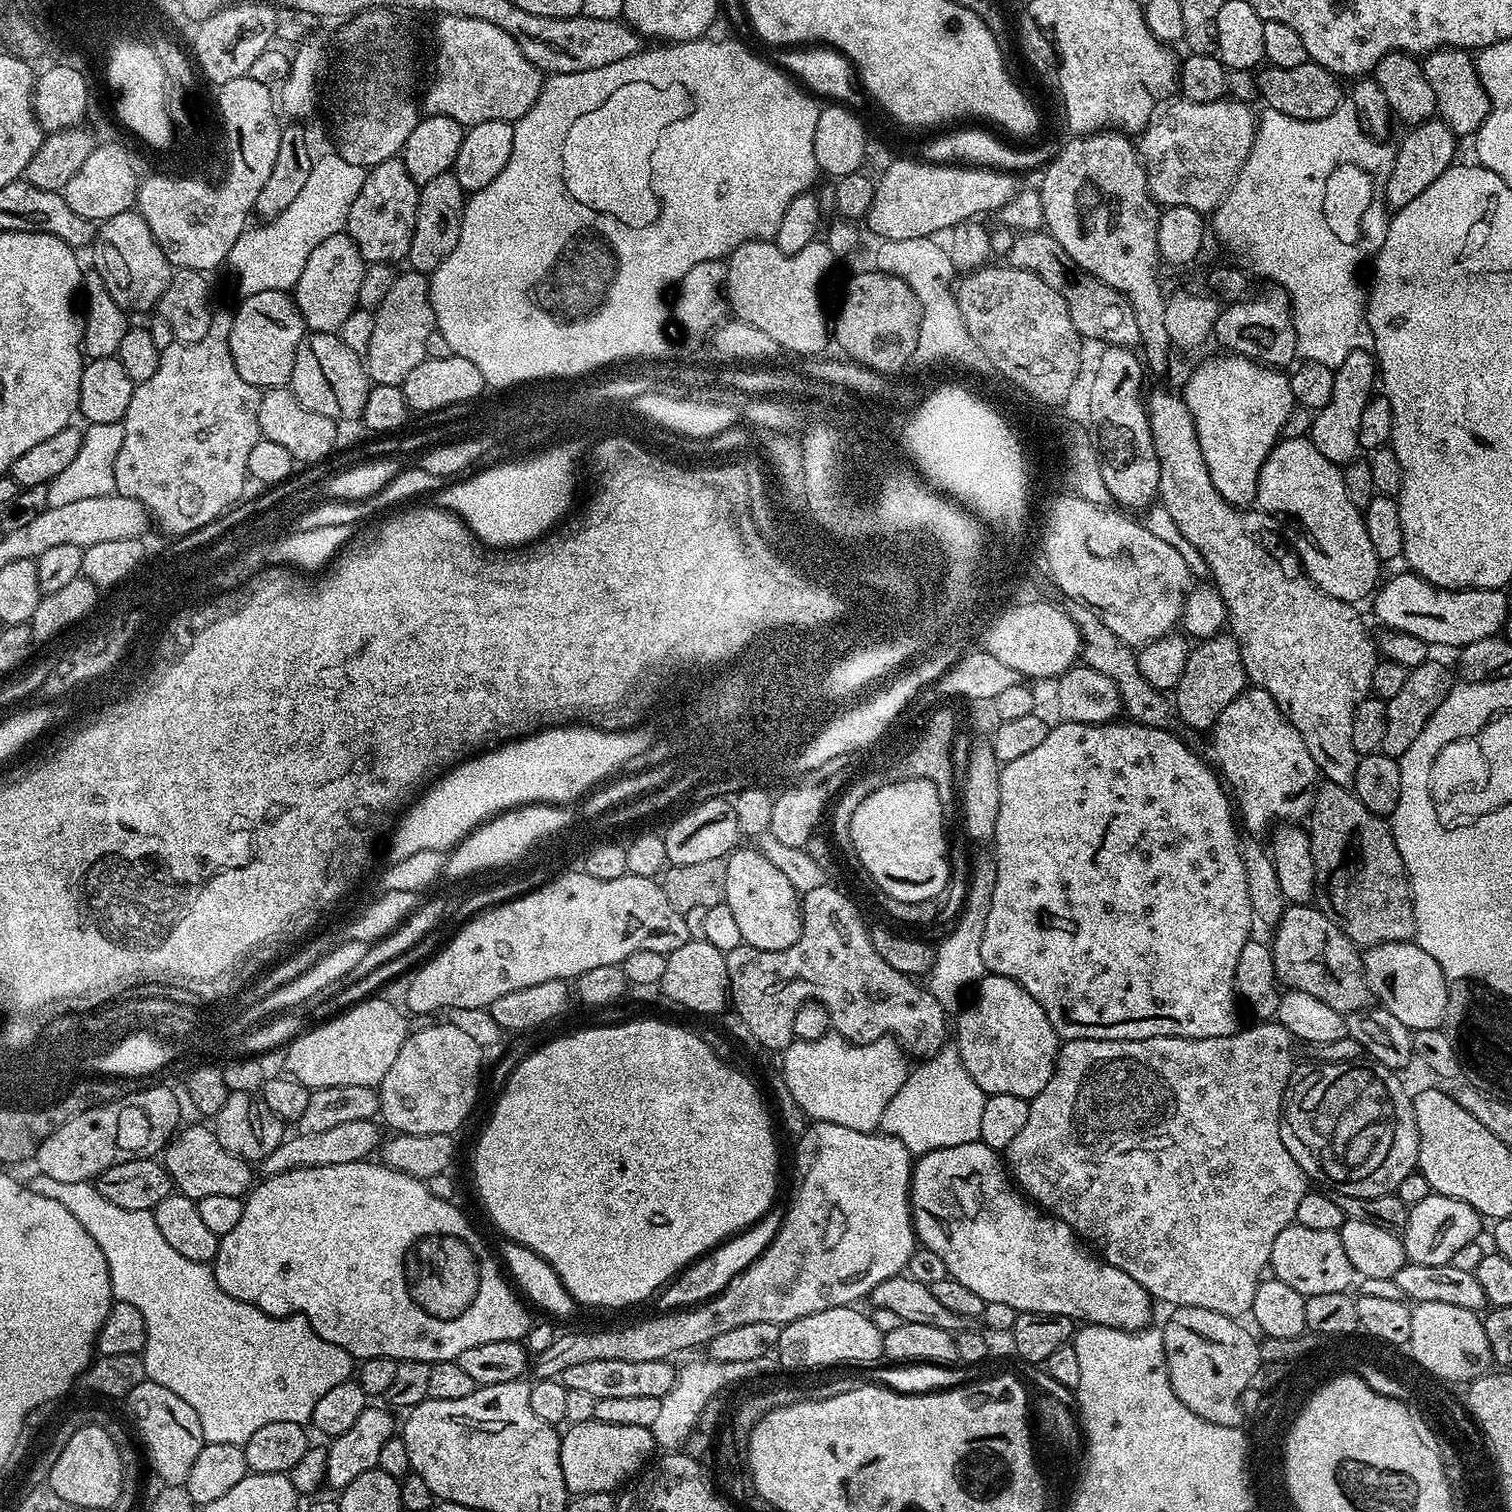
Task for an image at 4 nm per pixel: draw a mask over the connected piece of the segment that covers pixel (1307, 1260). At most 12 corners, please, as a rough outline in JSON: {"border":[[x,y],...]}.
{"border":[[1290,1223],[1270,1261],[1306,1298],[1357,1279],[1339,1232]]}

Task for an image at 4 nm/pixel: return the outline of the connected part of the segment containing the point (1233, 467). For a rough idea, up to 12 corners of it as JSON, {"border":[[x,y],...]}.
{"border":[[1220,354],[1182,395],[1214,490],[1252,504],[1294,401],[1288,376]]}

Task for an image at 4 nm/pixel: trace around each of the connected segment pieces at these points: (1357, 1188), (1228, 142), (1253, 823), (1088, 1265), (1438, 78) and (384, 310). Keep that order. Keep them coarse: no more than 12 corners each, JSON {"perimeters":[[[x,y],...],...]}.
{"perimeters":[[[1375,1062],[1289,1087],[1286,1150],[1309,1181],[1393,1194],[1420,1163],[1410,1092]],[[1173,98],[1138,140],[1152,199],[1215,212],[1251,103]],[[1266,690],[1210,735],[1252,834],[1307,817],[1318,769]],[[980,1139],[913,1163],[917,1241],[985,1304],[1136,1332],[1154,1301]],[[1435,48],[1423,57],[1439,119],[1475,137],[1492,103],[1473,53]],[[401,271],[366,353],[372,384],[403,385],[436,331],[429,277]]]}

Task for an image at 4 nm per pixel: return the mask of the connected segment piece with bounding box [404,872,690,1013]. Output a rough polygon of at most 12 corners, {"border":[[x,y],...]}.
{"border":[[569,872],[464,922],[407,1011],[487,1009],[690,938],[651,876]]}

